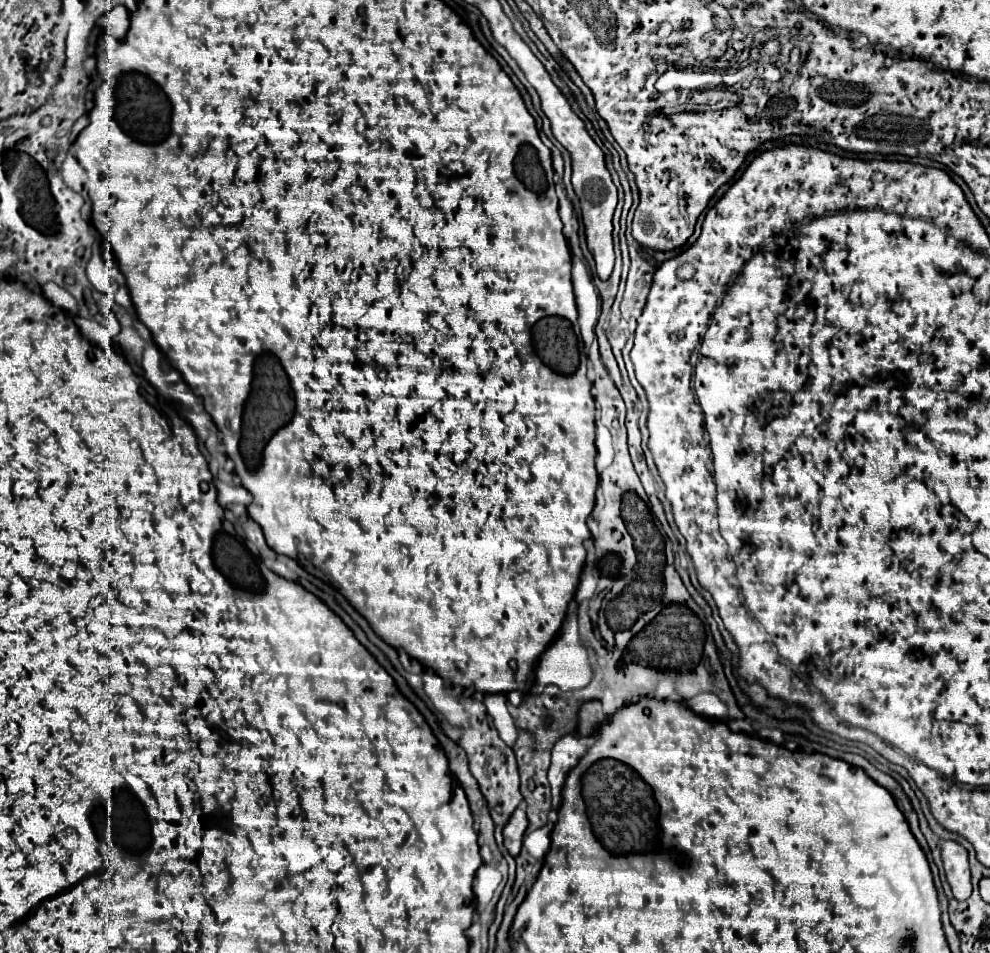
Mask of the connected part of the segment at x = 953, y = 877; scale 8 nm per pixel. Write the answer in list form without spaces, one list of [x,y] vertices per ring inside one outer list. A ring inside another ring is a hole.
[[[943,841],[941,845],[943,867],[953,895],[963,901],[971,895],[971,873],[967,863],[967,849],[957,841]]]

